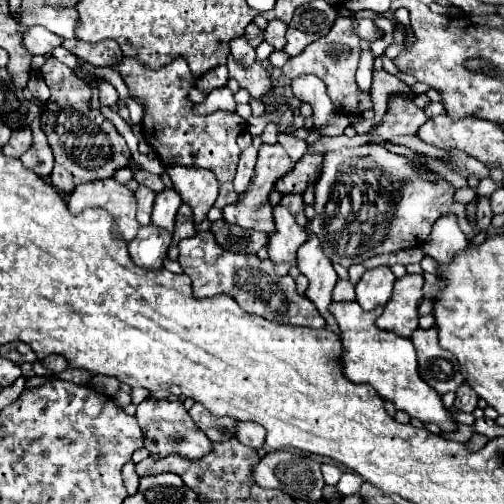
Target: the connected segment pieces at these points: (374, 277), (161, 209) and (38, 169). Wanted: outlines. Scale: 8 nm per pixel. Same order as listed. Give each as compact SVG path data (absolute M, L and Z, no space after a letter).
M375 267L367 269L361 277L361 281L355 285L357 291L357 303L365 309L371 311L379 305L385 305L391 297L395 283L395 275L391 273L389 267Z
M165 189L163 193L157 195L155 207L153 207L153 225L163 227L173 233L173 223L175 223L175 213L181 205L181 197L173 189Z
M41 117L30 125L33 135L33 145L25 152L20 160L29 169L41 177L49 176L54 166L54 155L49 147L47 137L41 128Z

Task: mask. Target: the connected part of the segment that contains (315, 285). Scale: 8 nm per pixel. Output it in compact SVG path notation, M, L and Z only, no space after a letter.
M311 235L311 239L299 249L297 267L309 279L307 297L315 303L319 313L325 317L327 327L337 333L337 321L327 311L331 305L331 291L337 283L337 273L333 269L333 263L323 255L321 243L315 235Z

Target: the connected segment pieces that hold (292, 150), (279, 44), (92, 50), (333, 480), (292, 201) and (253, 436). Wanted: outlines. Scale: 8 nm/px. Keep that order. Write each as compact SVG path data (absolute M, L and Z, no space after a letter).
M291 139L291 141L285 145L285 151L287 151L287 155L289 155L293 161L299 161L299 159L305 155L305 151L307 151L307 143L301 141L301 139Z
M271 21L265 29L265 41L273 47L273 49L283 49L285 47L285 31L287 25L283 21Z
M65 39L63 47L67 51L71 51L73 55L77 55L79 59L83 59L91 65L97 65L97 67L115 67L123 59L119 43L113 41L113 39L105 39L105 41L99 41L99 43Z
M323 465L321 471L323 471L323 475L325 475L325 483L327 483L327 485L337 485L337 481L339 481L339 477L341 477L339 467L335 467L335 465Z
M283 195L281 205L287 207L289 213L293 213L293 217L299 221L301 227L307 225L307 217L305 217L305 213L303 213L305 205L303 205L303 197L301 197L301 195Z
M239 423L237 425L237 439L247 447L261 449L265 443L265 429L257 423Z

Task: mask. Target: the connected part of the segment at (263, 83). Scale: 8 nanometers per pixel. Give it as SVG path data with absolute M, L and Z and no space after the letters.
M229 55L227 67L229 67L231 77L239 83L239 87L249 91L251 99L261 99L263 95L269 93L271 81L269 81L269 75L267 75L265 67L263 67L259 61L255 61L251 67L241 67L241 65L239 65L237 61L233 61L231 55Z

